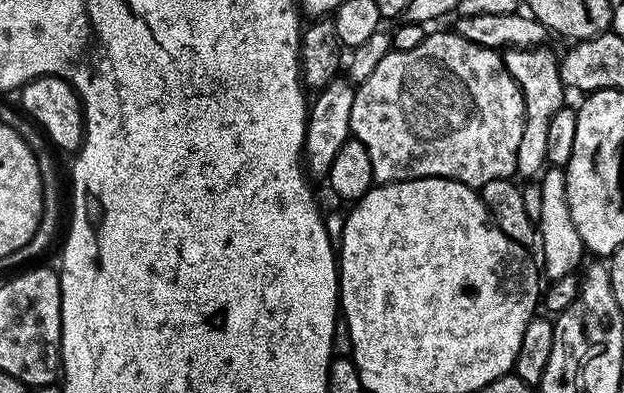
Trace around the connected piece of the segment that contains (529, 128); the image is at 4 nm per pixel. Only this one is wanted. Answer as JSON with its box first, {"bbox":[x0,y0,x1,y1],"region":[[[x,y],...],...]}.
{"bbox":[502,46,565,181],"region":[[[550,46],[512,47],[502,52],[505,69],[513,77],[513,81],[523,94],[525,116],[521,145],[517,145],[517,165],[515,170],[518,178],[531,181],[548,166],[545,144],[547,144],[549,117],[553,117],[558,107],[564,106],[565,88],[559,72],[559,59],[550,51]]]}

